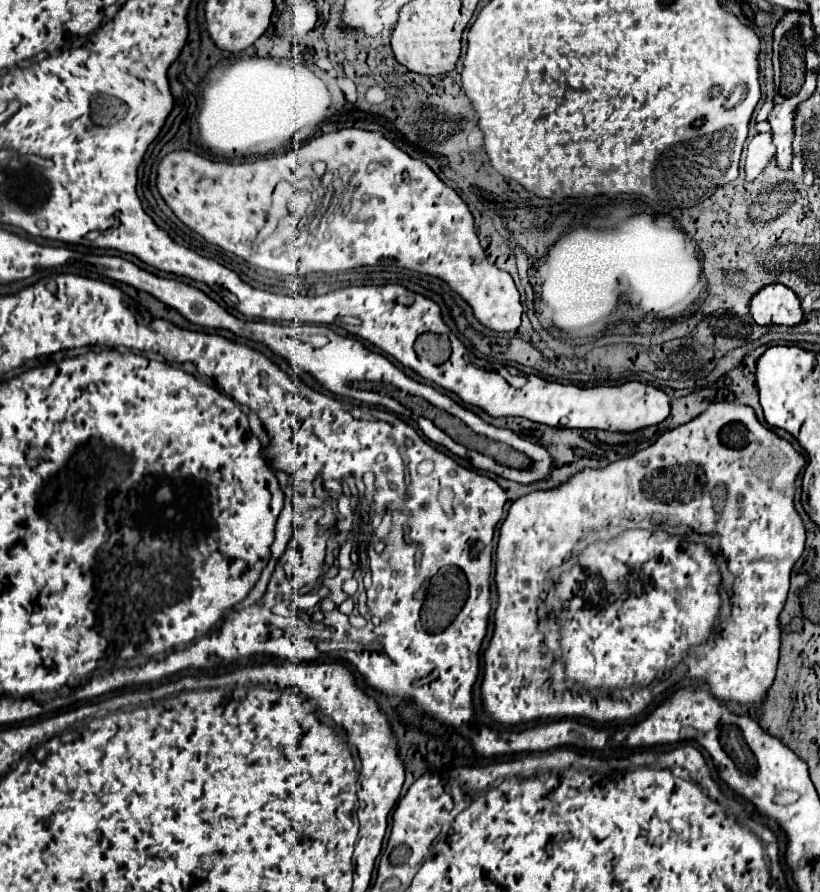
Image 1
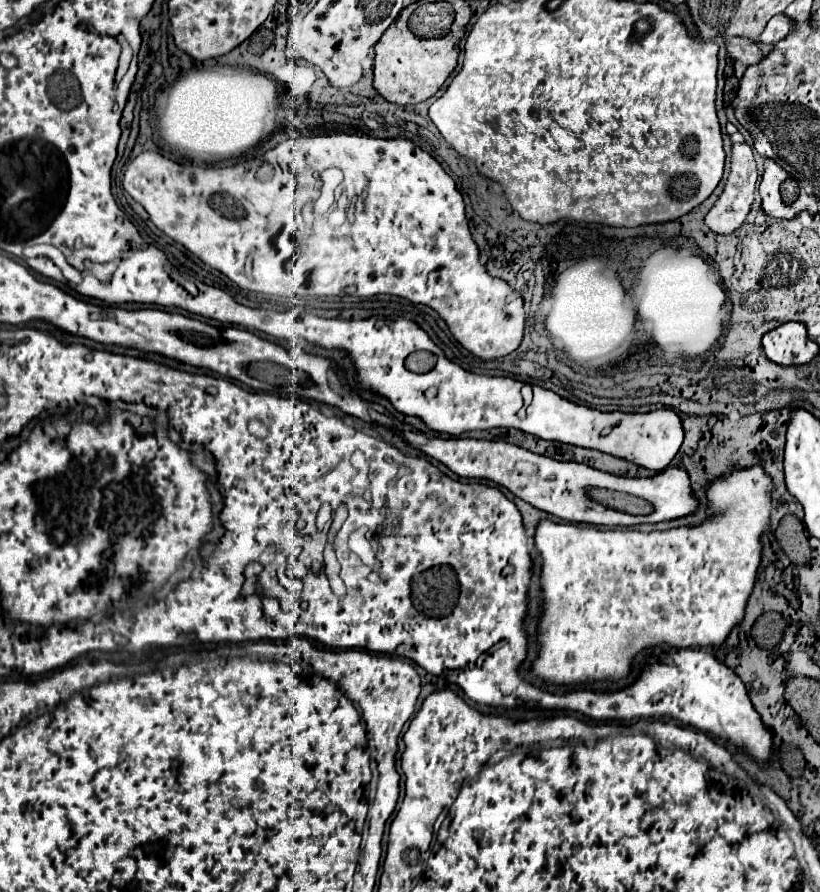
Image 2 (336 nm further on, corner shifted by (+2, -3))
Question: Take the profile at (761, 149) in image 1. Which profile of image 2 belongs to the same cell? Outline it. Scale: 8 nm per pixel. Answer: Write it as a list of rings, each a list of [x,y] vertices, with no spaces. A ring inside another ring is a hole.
[[[733,144],[733,154],[731,154],[731,170],[723,188],[723,194],[715,202],[715,206],[709,210],[705,224],[717,232],[717,234],[729,234],[735,228],[739,228],[753,204],[753,192],[755,192],[755,182],[757,182],[757,164],[753,158],[753,150],[749,144]]]

